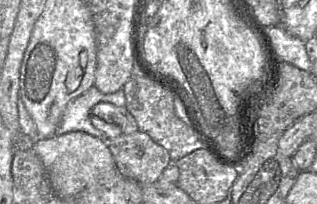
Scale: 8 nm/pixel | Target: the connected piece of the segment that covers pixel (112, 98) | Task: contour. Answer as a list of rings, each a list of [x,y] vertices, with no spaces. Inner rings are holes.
[[[94,85],[68,103],[56,129],[56,135],[83,131],[106,142],[108,137],[92,123],[91,110],[100,102],[124,108],[126,107],[125,93],[123,89],[120,89],[115,93],[103,94]]]

